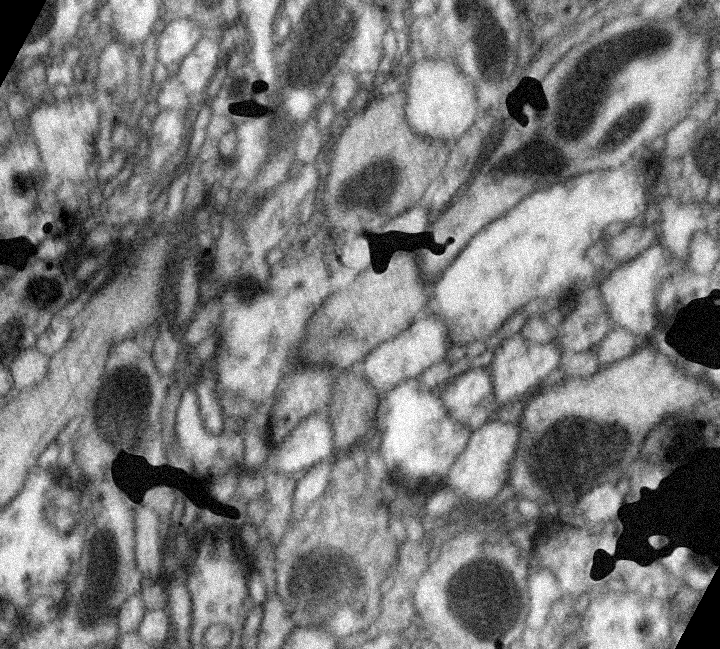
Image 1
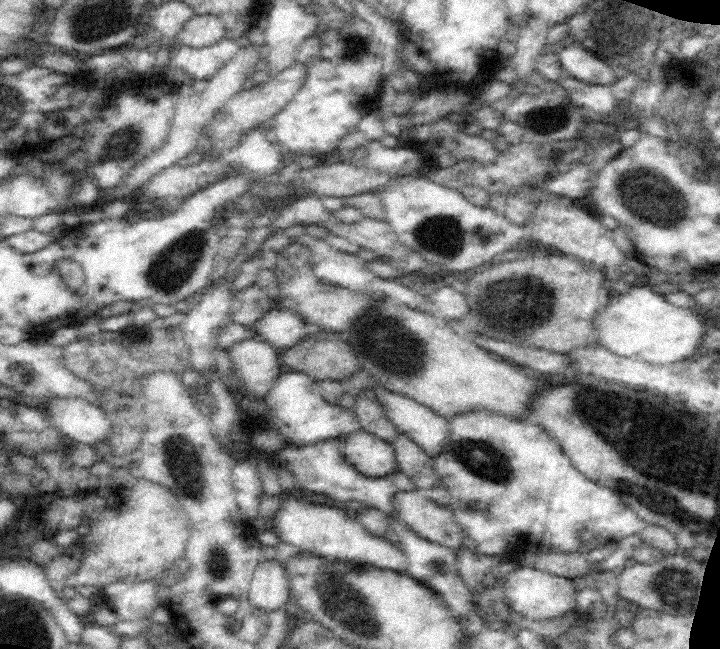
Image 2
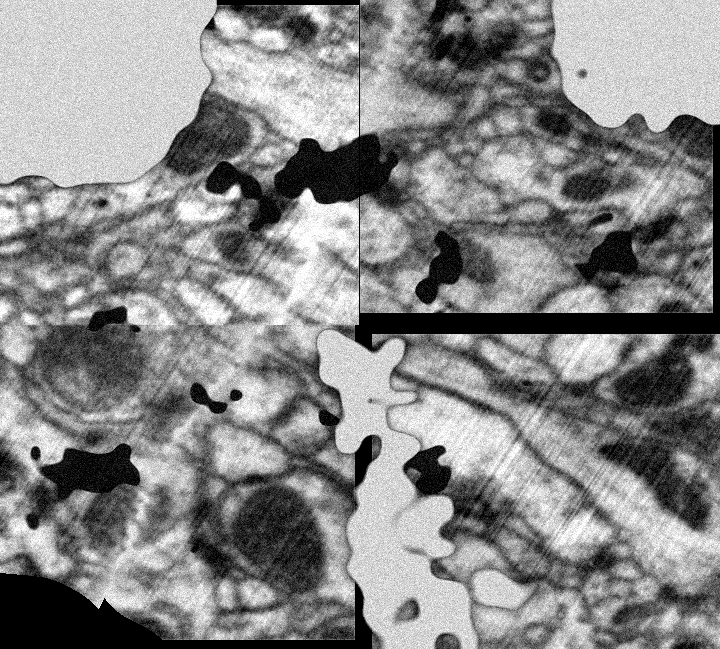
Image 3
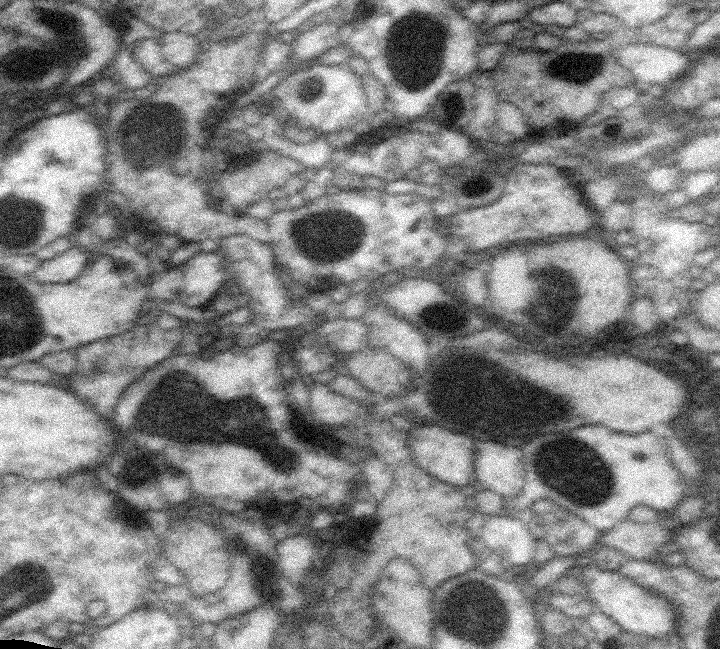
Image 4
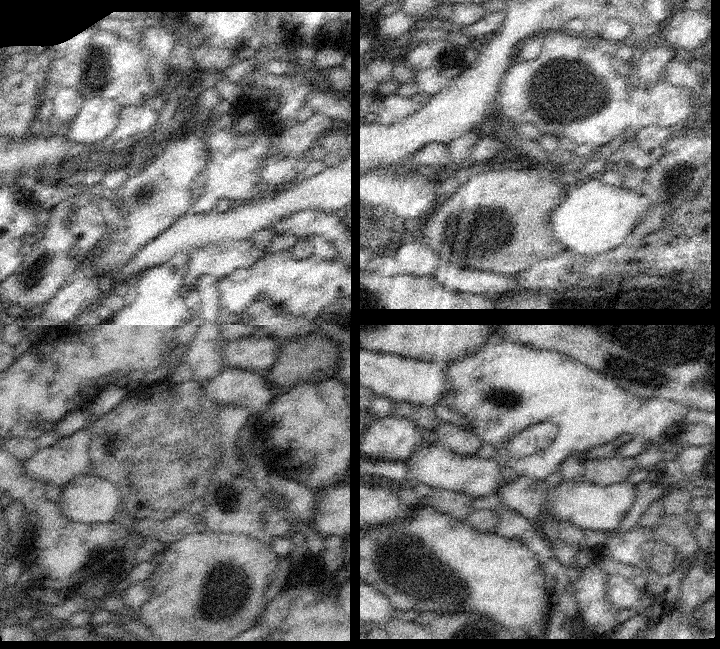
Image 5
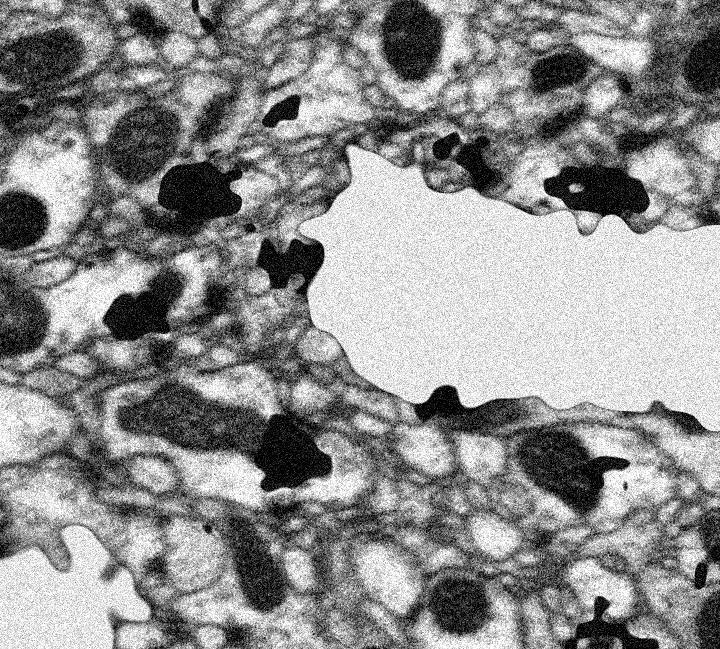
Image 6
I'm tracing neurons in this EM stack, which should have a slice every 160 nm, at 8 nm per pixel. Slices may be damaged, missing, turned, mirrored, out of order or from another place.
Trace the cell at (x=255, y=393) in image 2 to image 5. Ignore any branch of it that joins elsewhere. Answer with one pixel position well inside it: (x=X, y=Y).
(x=234, y=386)

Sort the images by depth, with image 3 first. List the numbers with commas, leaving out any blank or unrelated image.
3, 1, 5, 2, 6, 4

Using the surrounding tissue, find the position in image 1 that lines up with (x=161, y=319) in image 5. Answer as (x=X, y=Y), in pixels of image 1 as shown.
(x=223, y=456)

